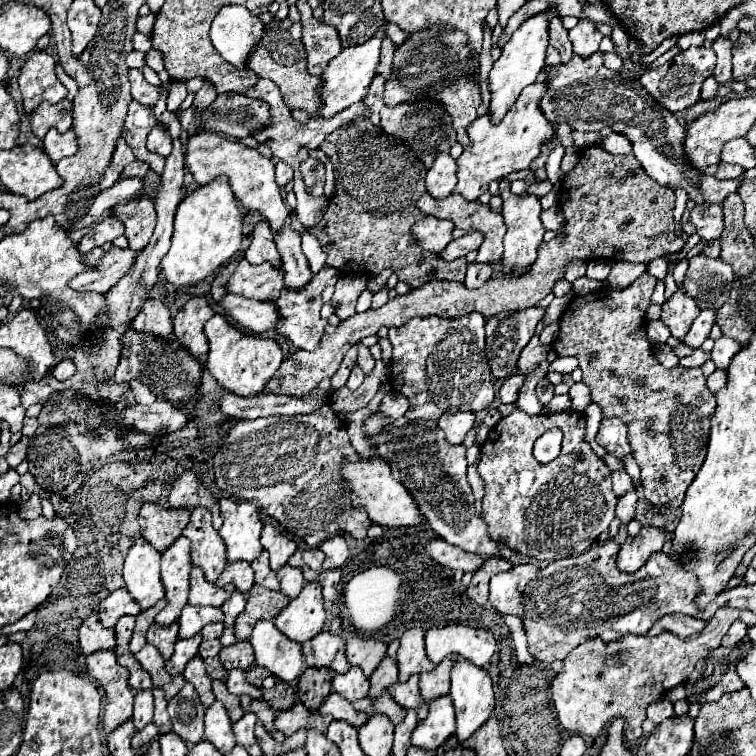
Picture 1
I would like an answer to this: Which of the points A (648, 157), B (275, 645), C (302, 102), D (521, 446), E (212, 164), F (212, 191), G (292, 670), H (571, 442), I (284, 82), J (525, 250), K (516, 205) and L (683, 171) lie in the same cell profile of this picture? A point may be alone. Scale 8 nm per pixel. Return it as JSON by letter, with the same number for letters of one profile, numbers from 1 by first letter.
{"A":1,"B":2,"C":3,"D":4,"E":5,"F":6,"G":2,"H":4,"I":3,"J":7,"K":7,"L":1}

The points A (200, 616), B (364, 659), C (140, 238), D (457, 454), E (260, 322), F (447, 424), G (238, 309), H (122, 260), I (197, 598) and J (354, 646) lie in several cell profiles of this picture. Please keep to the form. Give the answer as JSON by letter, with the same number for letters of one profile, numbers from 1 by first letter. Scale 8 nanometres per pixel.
{"A":1,"B":2,"C":3,"D":4,"E":5,"F":6,"G":5,"H":7,"I":8,"J":2}

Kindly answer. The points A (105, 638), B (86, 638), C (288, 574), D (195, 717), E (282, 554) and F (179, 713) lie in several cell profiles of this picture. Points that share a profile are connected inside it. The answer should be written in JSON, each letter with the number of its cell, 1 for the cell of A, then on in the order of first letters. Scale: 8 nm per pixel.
{"A":1,"B":1,"C":2,"D":3,"E":4,"F":3}

